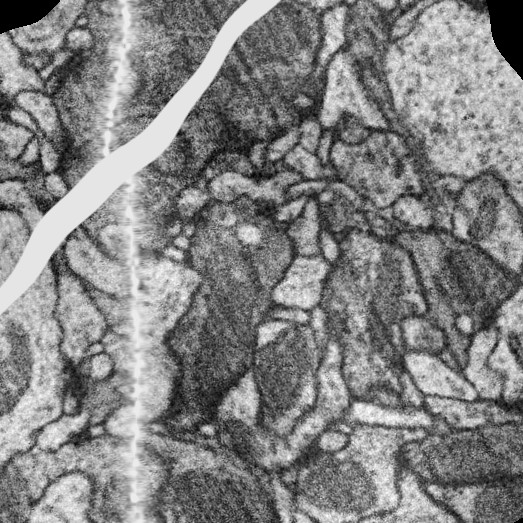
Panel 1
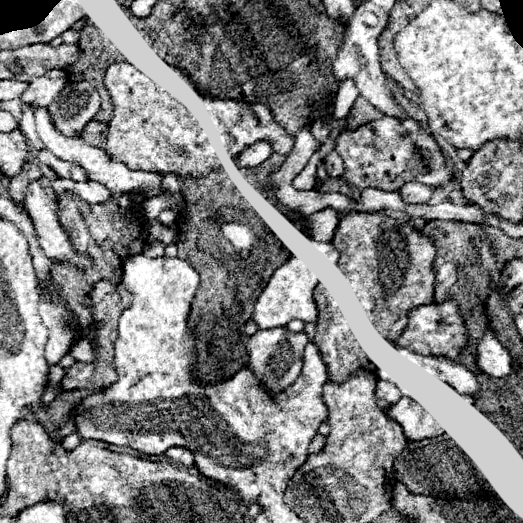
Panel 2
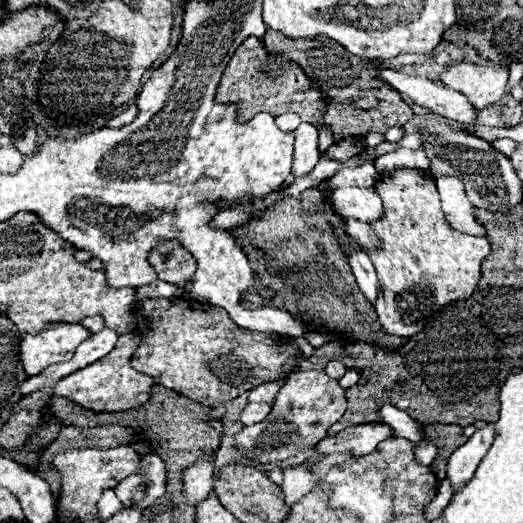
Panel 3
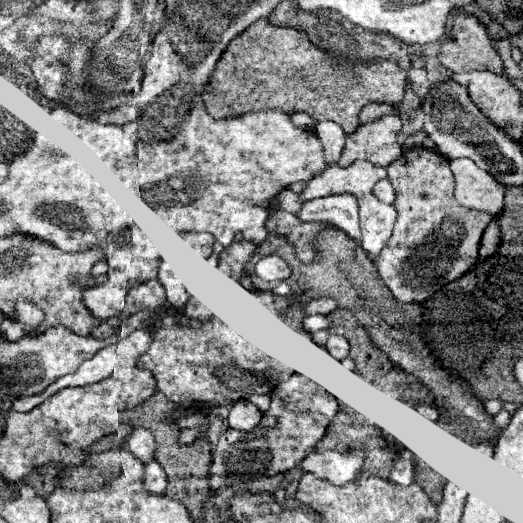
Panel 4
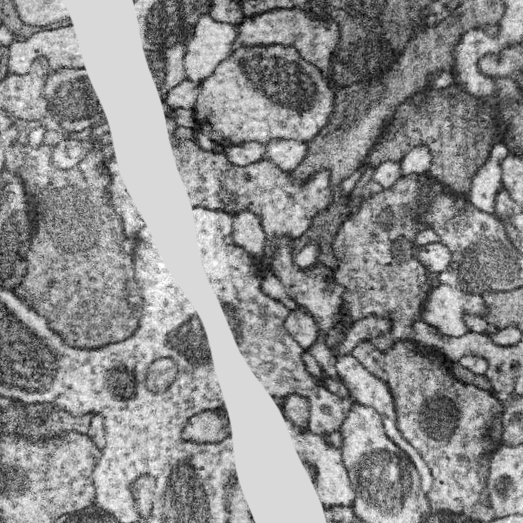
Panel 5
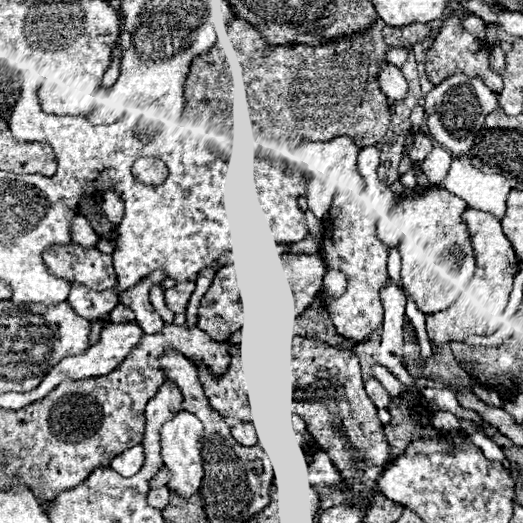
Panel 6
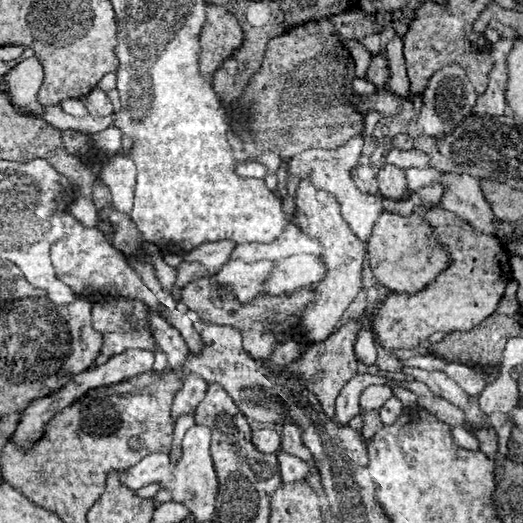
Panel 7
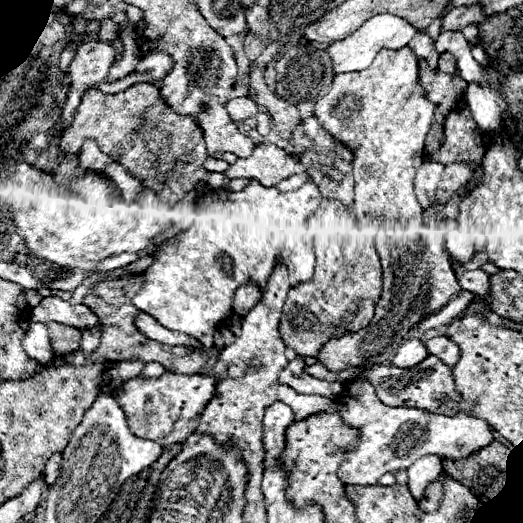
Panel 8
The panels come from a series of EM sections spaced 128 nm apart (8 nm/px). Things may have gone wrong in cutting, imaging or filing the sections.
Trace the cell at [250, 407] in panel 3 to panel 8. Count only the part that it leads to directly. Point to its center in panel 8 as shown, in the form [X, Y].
[412, 352]

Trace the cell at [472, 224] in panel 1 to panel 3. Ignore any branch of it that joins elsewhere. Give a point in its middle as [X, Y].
[249, 494]

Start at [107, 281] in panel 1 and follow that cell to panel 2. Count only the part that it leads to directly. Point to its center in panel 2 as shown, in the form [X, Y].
[56, 243]

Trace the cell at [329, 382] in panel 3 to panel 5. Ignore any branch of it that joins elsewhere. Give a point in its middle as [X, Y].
[484, 259]

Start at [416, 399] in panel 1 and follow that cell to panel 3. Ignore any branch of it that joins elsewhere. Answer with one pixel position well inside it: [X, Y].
[95, 323]

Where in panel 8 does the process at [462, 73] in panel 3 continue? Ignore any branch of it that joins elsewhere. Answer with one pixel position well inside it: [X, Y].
[201, 80]

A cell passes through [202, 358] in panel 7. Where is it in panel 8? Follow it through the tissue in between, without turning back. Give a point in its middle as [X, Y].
[378, 111]

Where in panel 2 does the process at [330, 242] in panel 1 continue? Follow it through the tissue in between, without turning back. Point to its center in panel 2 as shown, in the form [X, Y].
[322, 223]

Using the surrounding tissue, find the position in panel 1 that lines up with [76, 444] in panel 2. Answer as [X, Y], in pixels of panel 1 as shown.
[84, 445]

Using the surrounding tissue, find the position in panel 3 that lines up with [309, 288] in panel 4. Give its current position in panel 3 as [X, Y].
[315, 322]

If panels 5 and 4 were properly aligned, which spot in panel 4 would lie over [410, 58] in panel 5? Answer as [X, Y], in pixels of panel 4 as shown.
[458, 373]

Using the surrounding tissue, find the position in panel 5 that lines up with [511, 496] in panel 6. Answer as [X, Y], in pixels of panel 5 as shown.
[505, 15]

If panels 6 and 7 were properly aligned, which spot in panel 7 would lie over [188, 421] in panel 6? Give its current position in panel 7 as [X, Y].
[206, 423]

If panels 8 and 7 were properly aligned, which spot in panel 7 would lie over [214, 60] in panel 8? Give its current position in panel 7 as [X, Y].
[403, 111]

